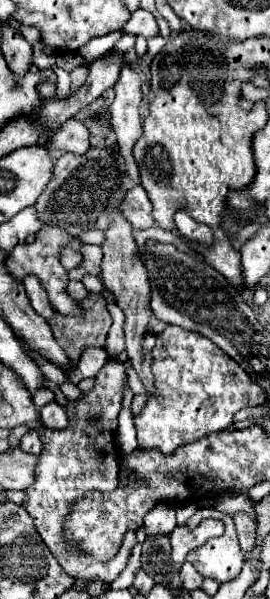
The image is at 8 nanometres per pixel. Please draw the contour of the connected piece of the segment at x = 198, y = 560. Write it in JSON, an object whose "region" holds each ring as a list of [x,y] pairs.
{"region":[[[203,507],[203,509],[197,509],[197,513],[187,521],[187,529],[195,529],[203,519],[209,519],[209,517],[223,521],[225,533],[217,539],[207,541],[199,549],[189,551],[187,561],[203,577],[211,577],[219,583],[231,581],[239,575],[244,560],[233,519],[225,517],[223,513],[217,513],[215,509]]]}

